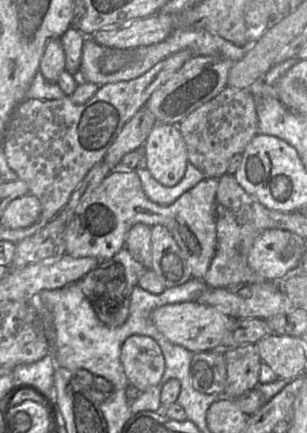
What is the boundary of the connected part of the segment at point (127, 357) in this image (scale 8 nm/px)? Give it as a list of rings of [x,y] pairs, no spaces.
[[[145,335],[129,336],[121,347],[120,359],[130,385],[140,392],[156,386],[165,370],[160,347]]]

